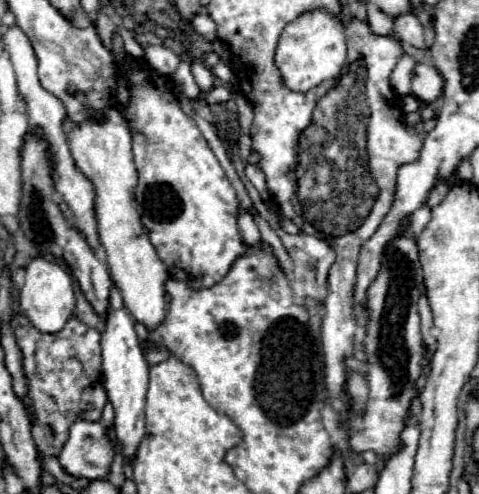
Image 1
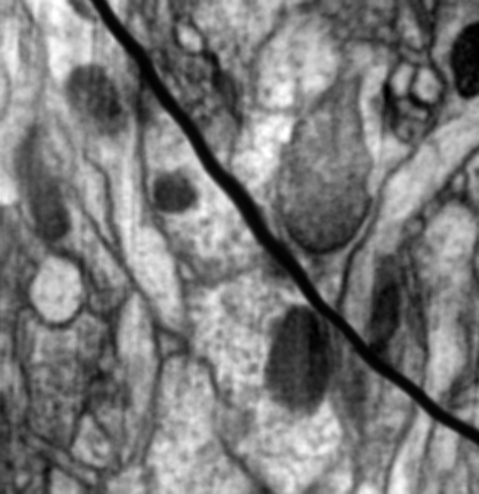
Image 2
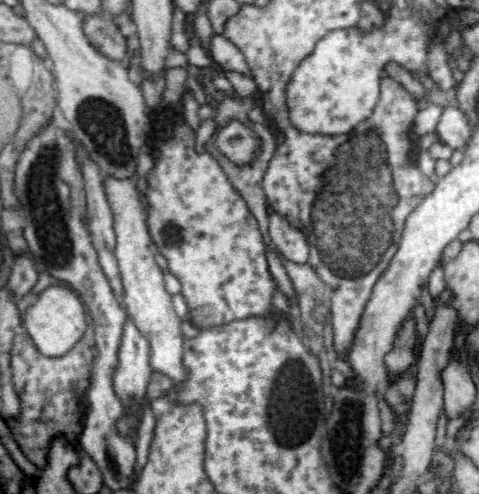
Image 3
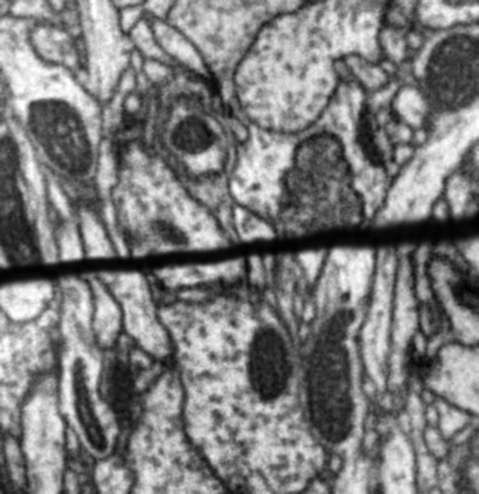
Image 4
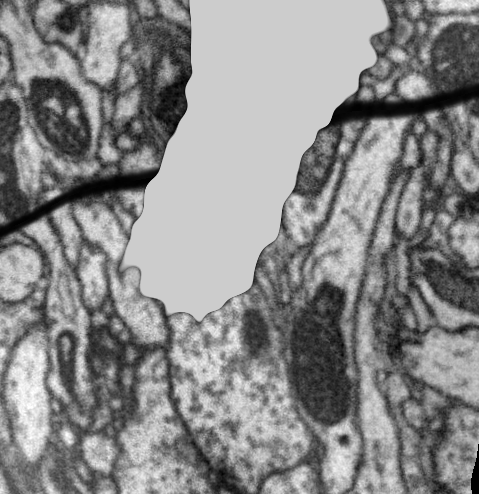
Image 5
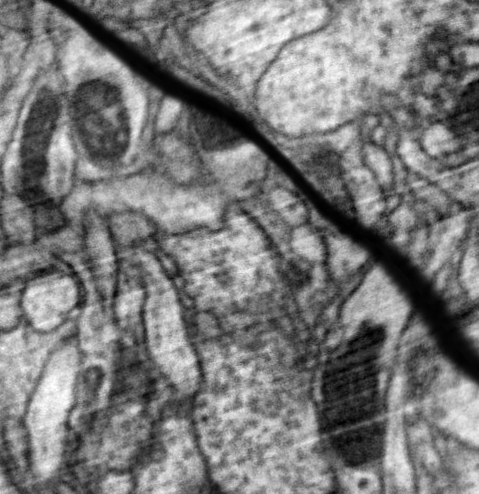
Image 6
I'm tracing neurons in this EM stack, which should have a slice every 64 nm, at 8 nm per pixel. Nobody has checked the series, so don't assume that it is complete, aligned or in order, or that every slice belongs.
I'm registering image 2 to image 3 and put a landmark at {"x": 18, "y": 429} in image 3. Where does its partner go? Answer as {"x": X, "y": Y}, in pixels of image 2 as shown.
{"x": 24, "y": 404}

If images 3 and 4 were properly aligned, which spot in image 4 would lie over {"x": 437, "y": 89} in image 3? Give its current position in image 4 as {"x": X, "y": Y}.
{"x": 388, "y": 65}

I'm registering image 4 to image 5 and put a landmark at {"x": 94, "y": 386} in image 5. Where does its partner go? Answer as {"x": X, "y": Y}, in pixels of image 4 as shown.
{"x": 108, "y": 412}

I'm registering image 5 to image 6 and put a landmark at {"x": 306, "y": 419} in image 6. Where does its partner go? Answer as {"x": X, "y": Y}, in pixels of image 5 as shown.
{"x": 279, "y": 380}

